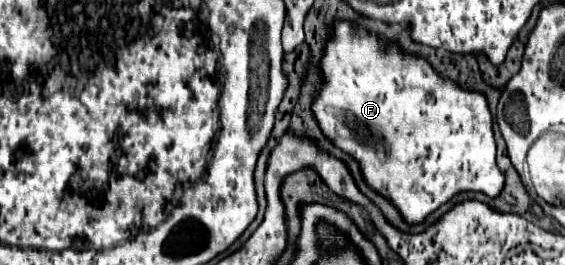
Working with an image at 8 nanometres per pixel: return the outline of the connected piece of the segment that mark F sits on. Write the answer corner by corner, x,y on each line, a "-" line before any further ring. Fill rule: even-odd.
346,21
336,23
334,37
324,51
324,57
320,61
320,69
324,71
326,83
312,105
312,111
314,111
314,117
318,119
320,129
324,131
324,135
328,139
332,139
332,143
336,147
344,149
348,155
352,155
356,161
360,161
360,167
362,167
362,173
364,173
364,179
368,181
368,185
374,187
378,193
390,197
408,223
422,223
428,213
436,211
440,205
444,205
452,195
456,195
460,191
482,191
488,197
496,197
502,191
504,175
500,173
500,169
496,165
496,143
494,143
494,135
492,135
492,115
488,111
488,103
486,103
484,95
464,91
456,83
452,83
450,79
438,77
424,59
402,55
396,45
392,45
392,51
386,51
386,47
378,39
374,39
366,33
356,35
356,31

